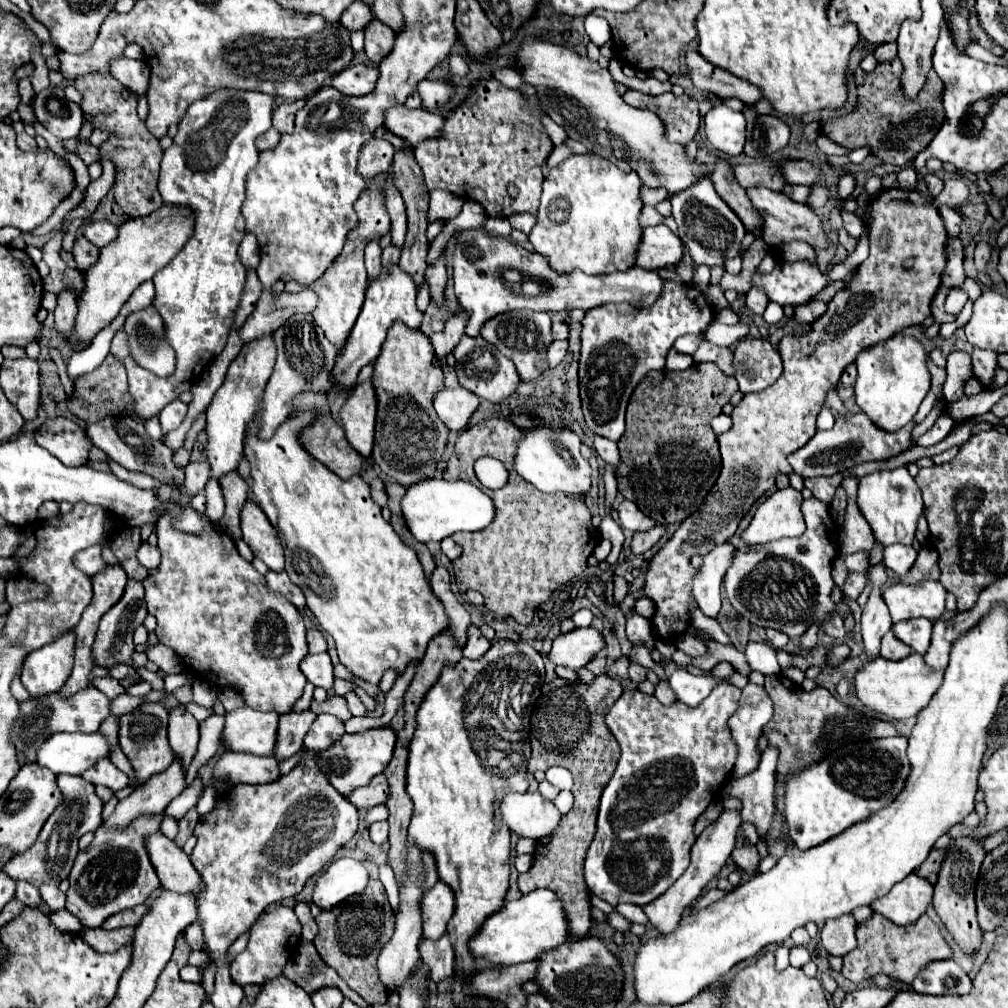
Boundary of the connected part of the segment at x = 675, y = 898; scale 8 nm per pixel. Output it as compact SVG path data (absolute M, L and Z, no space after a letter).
M724 810L720 814L720 818L716 822L712 822L696 840L694 848L692 848L692 862L688 866L688 870L660 896L656 898L656 902L644 904L642 910L646 912L650 924L654 926L654 930L658 934L672 934L682 918L682 910L686 906L692 906L696 902L696 898L704 892L706 884L724 868L726 860L730 858L734 846L736 846L736 830L740 826L740 812L736 810Z

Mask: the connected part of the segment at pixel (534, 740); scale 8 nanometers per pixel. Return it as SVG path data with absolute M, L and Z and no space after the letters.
M596 676L592 684L568 682L556 678L542 686L542 694L534 704L530 718L530 744L532 758L528 762L528 772L546 772L550 766L562 766L572 772L574 784L580 788L580 794L574 794L574 808L562 816L560 826L546 840L536 842L534 862L528 874L520 874L518 888L522 894L536 888L550 888L564 902L568 914L572 940L584 938L590 930L590 892L582 876L582 864L586 850L596 834L596 816L602 790L612 778L614 768L620 758L620 746L616 738L608 732L604 716L620 698L622 686L610 676Z

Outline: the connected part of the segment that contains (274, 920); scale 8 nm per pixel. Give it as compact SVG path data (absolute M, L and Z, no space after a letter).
M278 906L276 910L264 912L250 928L250 940L246 952L240 952L230 964L232 980L238 982L240 986L248 986L248 984L260 986L274 980L276 976L282 974L284 964L288 962L288 958L292 958L298 944L300 944L300 922L292 908Z

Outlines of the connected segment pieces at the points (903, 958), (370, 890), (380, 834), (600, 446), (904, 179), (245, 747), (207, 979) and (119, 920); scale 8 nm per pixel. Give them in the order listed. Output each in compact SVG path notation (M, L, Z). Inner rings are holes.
M874 912L866 922L858 924L856 940L856 948L844 956L844 976L856 984L872 980L880 972L904 984L910 984L912 978L920 972L920 966L926 966L932 960L952 958L952 950L944 942L938 926L926 914L914 924L896 926L882 914Z
M370 878L364 892L342 900L332 910L320 912L316 916L316 924L318 936L314 940L314 946L322 960L328 966L332 966L338 972L338 976L368 1004L384 1004L388 998L388 990L384 990L380 978L376 976L376 958L382 946L392 938L394 914L388 904L382 882Z
M374 822L370 824L370 838L376 844L386 844L388 842L388 822Z
M596 436L596 438L594 438L594 448L596 448L598 456L600 456L600 458L602 458L602 460L604 460L612 470L614 470L614 476L618 476L620 454L618 454L618 446L616 446L616 442Z
M904 166L898 172L898 186L902 190L914 190L914 186L916 186L916 172L914 172L912 166Z
M250 706L226 714L222 744L234 752L272 756L276 746L278 714L258 712Z
M211 962L210 968L204 972L204 982L202 982L202 986L204 986L204 990L206 990L206 1000L210 1000L210 996L212 996L212 992L214 992L214 970L216 970L216 965L214 962Z
M144 904L134 906L132 910L122 910L122 912L114 914L112 918L108 918L108 920L102 924L102 928L112 930L112 928L122 928L122 926L138 926L140 920L144 918L144 914L148 914L148 912L150 912L150 908L144 906Z

